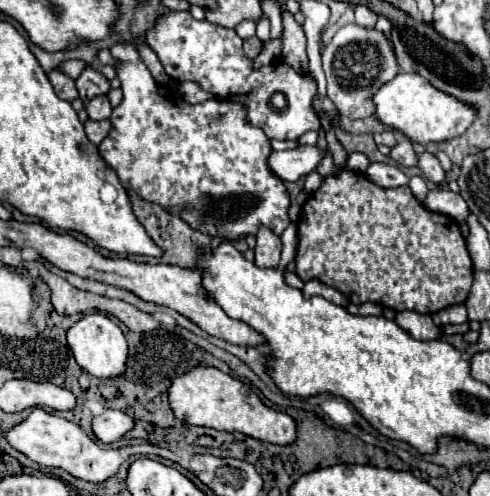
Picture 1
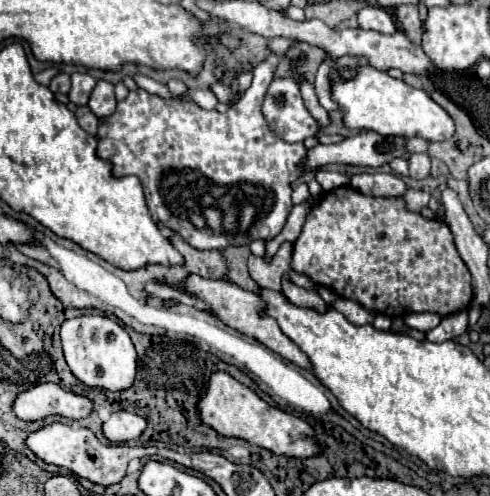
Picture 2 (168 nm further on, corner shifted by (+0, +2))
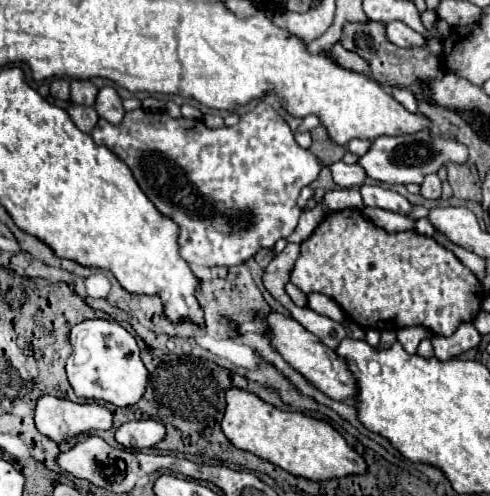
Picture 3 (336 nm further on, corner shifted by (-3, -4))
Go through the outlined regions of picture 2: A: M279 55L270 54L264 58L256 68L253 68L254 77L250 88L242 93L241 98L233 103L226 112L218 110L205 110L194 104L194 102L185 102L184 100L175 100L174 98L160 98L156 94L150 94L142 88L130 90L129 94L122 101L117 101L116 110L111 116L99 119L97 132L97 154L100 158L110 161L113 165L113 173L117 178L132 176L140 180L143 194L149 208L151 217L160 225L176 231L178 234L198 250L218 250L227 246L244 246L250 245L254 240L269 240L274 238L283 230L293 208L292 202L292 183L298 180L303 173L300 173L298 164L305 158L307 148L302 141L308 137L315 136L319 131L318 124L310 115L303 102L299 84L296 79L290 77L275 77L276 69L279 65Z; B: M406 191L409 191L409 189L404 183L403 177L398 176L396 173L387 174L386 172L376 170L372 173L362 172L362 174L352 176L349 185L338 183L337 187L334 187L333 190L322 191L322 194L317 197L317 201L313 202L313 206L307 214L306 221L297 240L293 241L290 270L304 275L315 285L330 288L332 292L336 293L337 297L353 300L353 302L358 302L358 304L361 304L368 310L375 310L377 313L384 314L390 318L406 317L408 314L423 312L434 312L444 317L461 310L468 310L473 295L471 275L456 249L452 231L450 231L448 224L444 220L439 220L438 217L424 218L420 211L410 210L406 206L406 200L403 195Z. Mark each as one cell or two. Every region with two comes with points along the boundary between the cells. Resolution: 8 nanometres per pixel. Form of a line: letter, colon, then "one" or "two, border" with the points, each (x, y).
A: two, border (275, 77), (267, 86), (260, 111), (268, 126), (279, 137), (288, 142), (301, 143)
B: two, border (349, 185), (368, 195), (381, 197), (402, 195)

